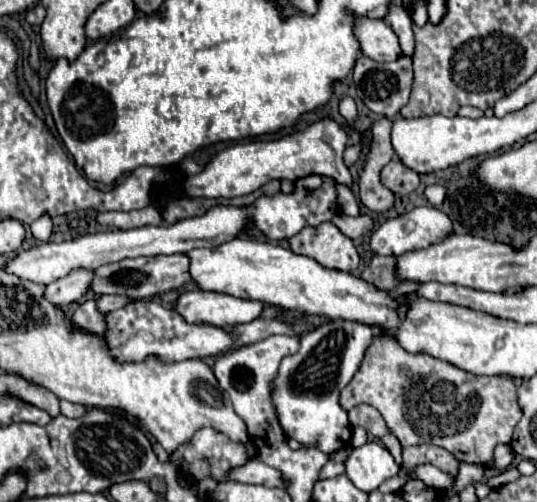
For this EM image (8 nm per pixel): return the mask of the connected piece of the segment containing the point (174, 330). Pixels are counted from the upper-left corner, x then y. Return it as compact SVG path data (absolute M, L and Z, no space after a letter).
M153 299L131 301L125 307L105 315L105 331L101 339L105 341L107 353L117 363L141 363L147 357L155 357L161 363L185 361L185 359L203 359L219 355L231 347L231 335L219 327L207 323L187 323L175 309L167 309Z

